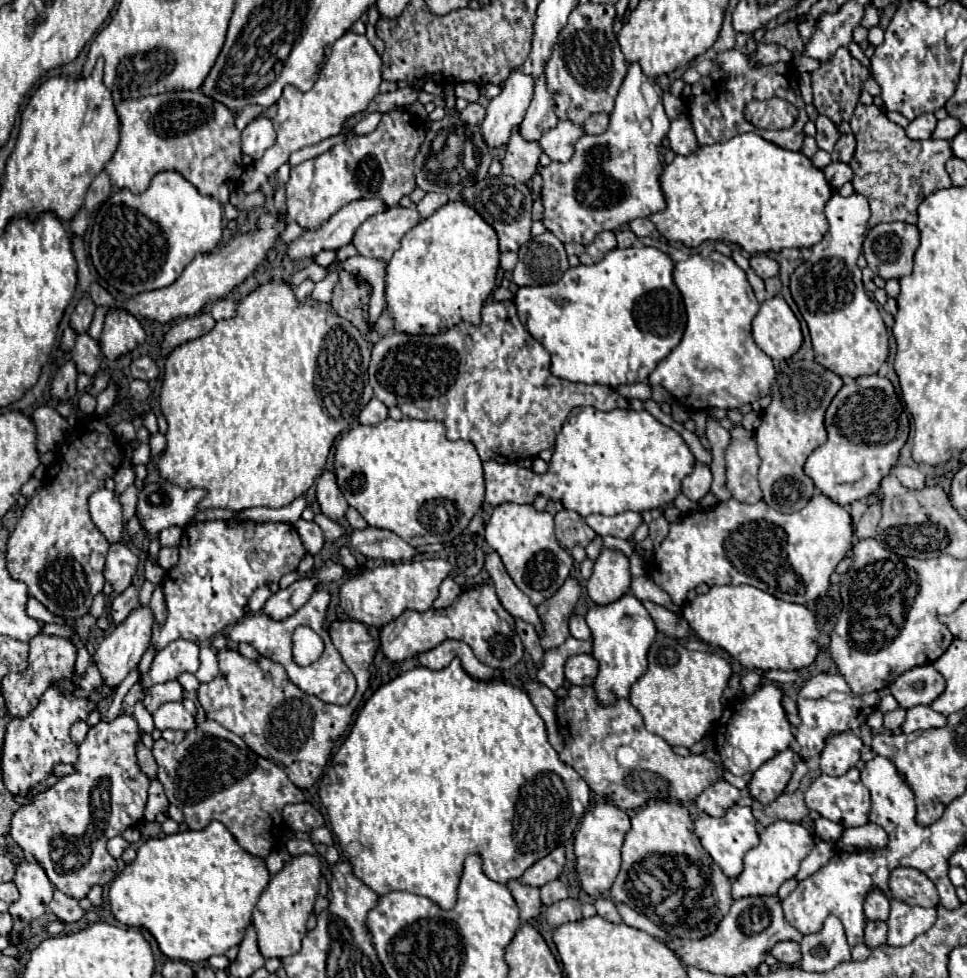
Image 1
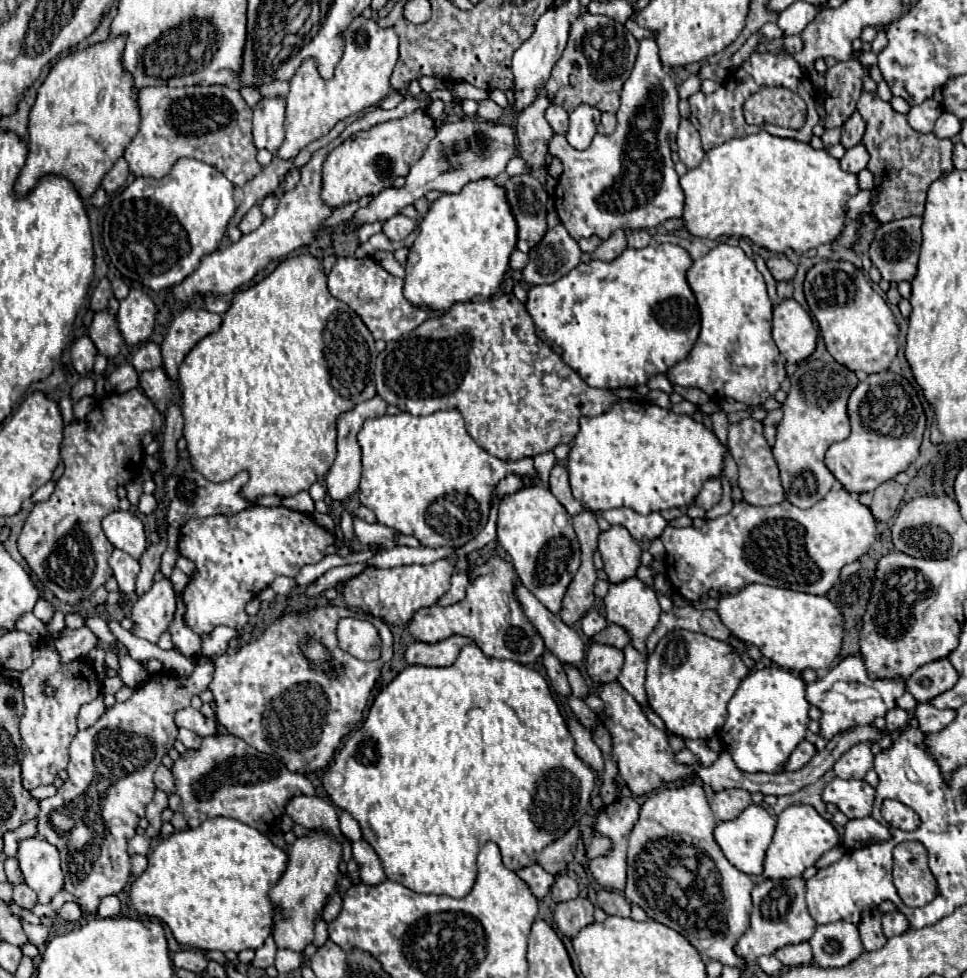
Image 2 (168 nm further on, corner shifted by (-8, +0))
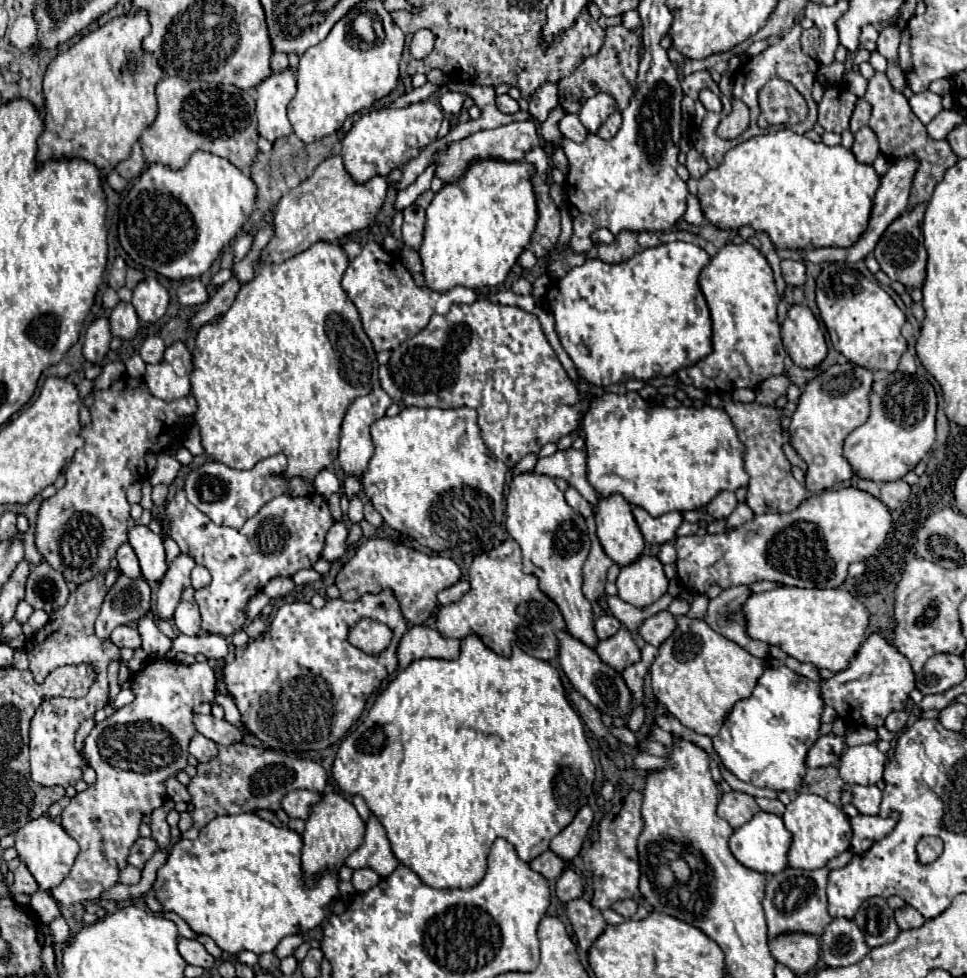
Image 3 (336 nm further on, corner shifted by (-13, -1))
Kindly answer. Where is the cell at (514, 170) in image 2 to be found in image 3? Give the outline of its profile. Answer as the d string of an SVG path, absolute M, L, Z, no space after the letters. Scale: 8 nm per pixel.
M532 148L526 156L524 156L524 162L528 164L534 164L534 174L536 176L542 176L546 170L548 170L548 154L544 148Z

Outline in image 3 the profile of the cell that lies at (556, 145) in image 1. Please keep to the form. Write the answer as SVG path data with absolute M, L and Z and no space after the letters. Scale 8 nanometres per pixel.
M596 94L590 100L584 102L582 110L580 110L580 122L584 124L584 128L592 134L598 132L598 128L602 126L602 122L616 110L616 102L608 96L608 94Z

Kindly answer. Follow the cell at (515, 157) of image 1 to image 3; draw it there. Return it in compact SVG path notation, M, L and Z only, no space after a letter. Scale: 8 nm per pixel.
M544 84L532 98L530 98L530 116L536 122L544 122L550 114L550 110L554 110L558 106L558 88L556 84Z

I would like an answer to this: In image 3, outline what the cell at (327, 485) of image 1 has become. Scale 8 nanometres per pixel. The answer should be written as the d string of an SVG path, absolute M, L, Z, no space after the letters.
M374 388L370 394L354 400L348 408L346 408L346 414L344 414L344 420L342 420L342 432L340 432L340 452L338 452L338 460L340 460L340 468L346 476L356 476L360 478L366 468L368 468L368 462L374 454L374 444L370 440L370 424L374 420L380 420L386 416L386 410L390 408L392 400L390 396L382 390L382 388Z

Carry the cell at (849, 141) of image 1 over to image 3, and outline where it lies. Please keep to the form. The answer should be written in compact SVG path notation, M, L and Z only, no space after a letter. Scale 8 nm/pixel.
M860 98L858 104L856 104L856 108L854 108L854 114L850 118L850 132L856 134L858 128L862 128L862 126L868 124L868 120L870 120L870 104Z

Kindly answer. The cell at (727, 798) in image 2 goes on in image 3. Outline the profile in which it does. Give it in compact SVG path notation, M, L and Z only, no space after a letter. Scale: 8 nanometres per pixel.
M730 790L718 802L718 816L724 818L732 828L746 824L756 812L760 812L756 800L744 792Z

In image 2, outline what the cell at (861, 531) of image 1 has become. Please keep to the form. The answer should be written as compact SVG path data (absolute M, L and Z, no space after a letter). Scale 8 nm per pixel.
M885 481L883 485L879 485L873 491L873 503L871 503L873 517L881 523L889 521L897 513L903 495L905 495L905 487L899 485L897 481Z

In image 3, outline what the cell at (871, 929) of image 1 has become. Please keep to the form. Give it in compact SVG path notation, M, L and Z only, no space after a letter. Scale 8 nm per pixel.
M904 906L900 910L894 912L894 918L896 918L896 924L900 930L908 930L908 928L920 928L924 924L924 918L922 914L912 908L912 906Z

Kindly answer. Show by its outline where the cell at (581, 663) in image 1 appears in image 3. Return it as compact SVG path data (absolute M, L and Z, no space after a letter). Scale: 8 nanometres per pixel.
M620 628L614 636L600 640L594 650L600 656L600 660L610 668L614 668L616 672L622 672L624 668L640 660L640 650L626 628Z

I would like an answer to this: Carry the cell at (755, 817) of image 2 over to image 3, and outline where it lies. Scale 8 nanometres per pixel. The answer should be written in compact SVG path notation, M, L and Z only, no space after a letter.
M758 812L750 822L736 828L730 836L730 850L736 856L740 864L744 864L750 870L762 872L762 874L778 874L786 868L786 852L790 848L792 834L784 828L784 822L776 814Z

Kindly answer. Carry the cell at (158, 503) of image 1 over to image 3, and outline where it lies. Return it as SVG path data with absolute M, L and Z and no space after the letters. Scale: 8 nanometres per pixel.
M278 454L258 462L252 470L232 470L220 462L206 462L192 470L184 480L184 492L198 510L202 510L214 524L224 524L240 528L248 518L252 518L264 504L286 492L286 478L274 478L286 468L286 456Z

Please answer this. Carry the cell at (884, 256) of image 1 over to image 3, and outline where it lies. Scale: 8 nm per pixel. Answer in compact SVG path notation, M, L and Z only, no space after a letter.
M920 204L912 212L896 218L882 238L876 244L874 256L880 264L880 268L888 274L888 278L902 282L906 288L922 288L922 282L926 278L926 250L924 250L924 236L922 236L922 220L924 220L926 206Z

